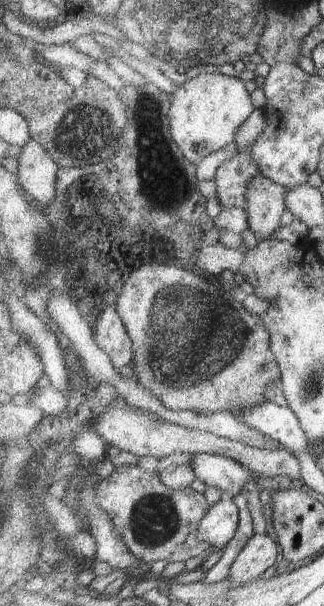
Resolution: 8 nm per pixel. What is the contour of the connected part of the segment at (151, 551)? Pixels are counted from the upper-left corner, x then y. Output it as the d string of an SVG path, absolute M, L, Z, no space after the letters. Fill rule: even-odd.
M117 466L111 475L102 479L96 486L96 493L97 503L112 516L111 520L121 533L130 553L141 562L152 564L163 560L171 565L171 563L184 563L191 557L200 557L205 560L215 551L213 546L198 539L201 521L211 508L209 508L205 495L197 493L189 486L186 489L173 490L164 485L155 471L144 471L138 466Z

